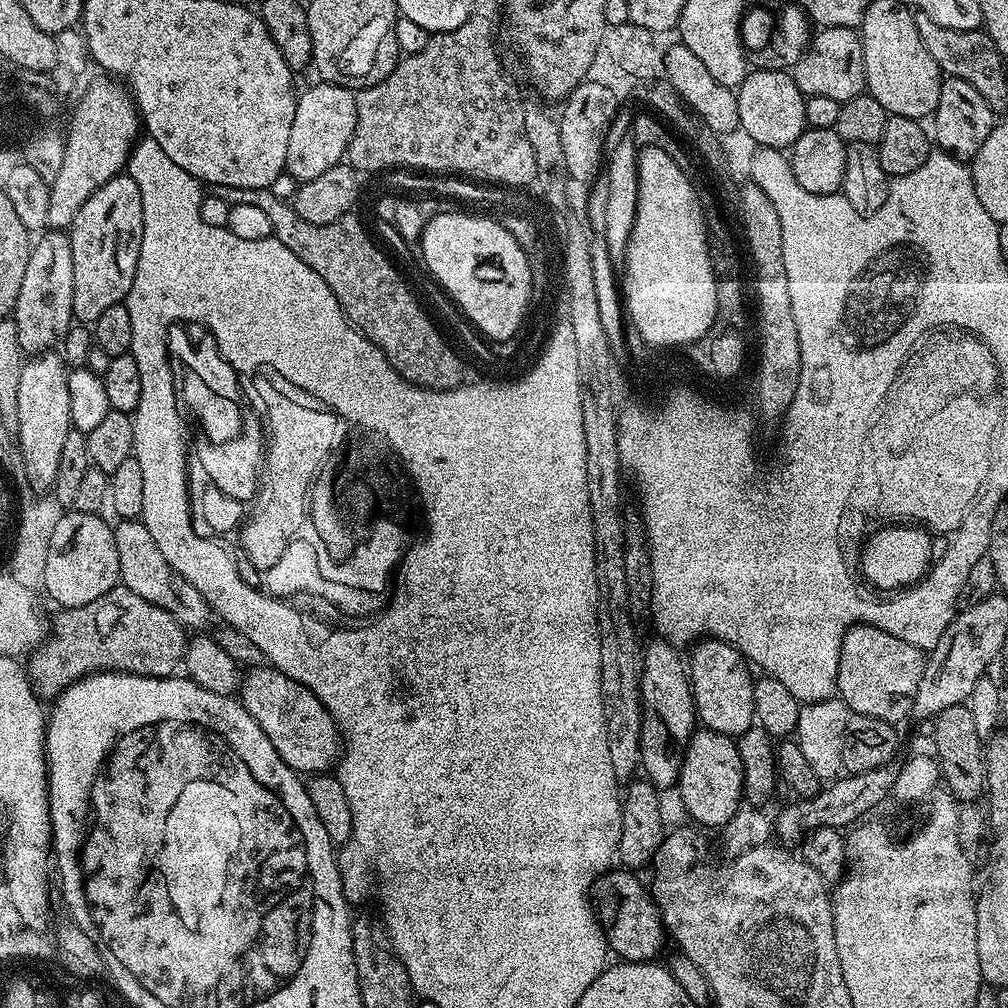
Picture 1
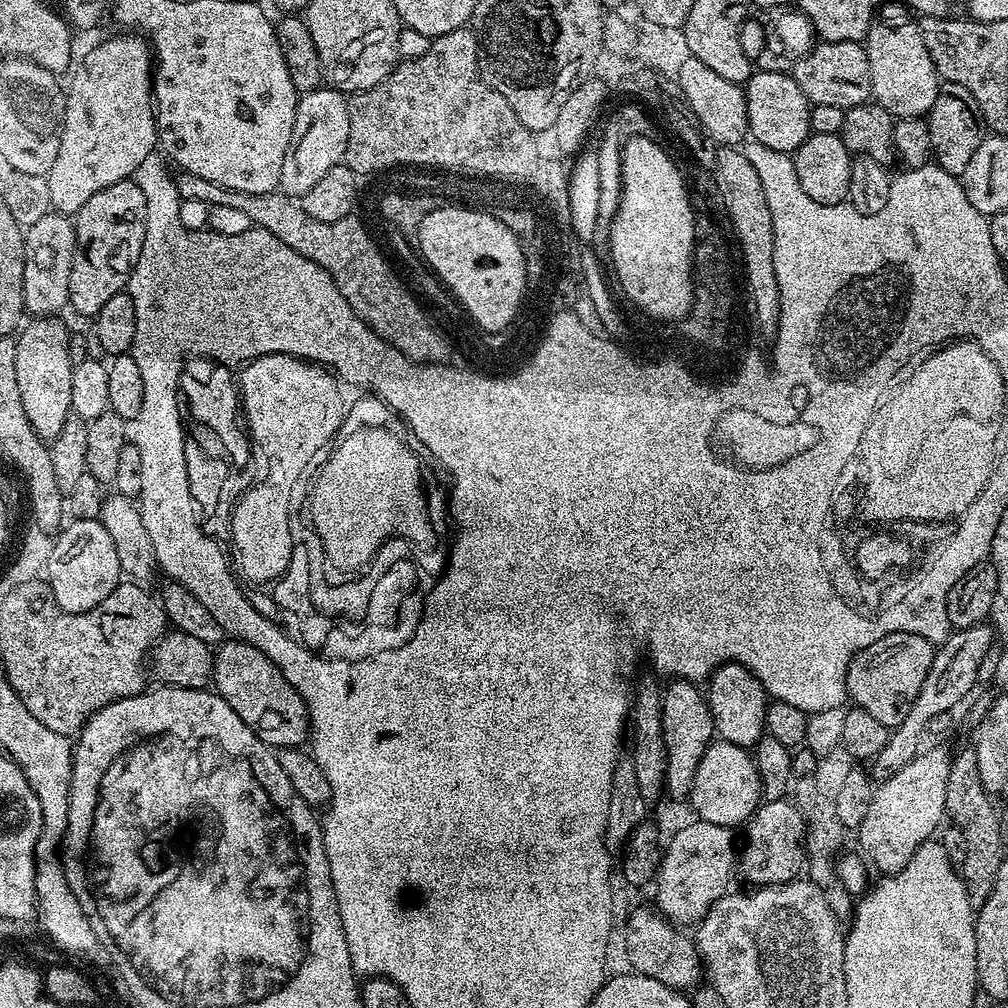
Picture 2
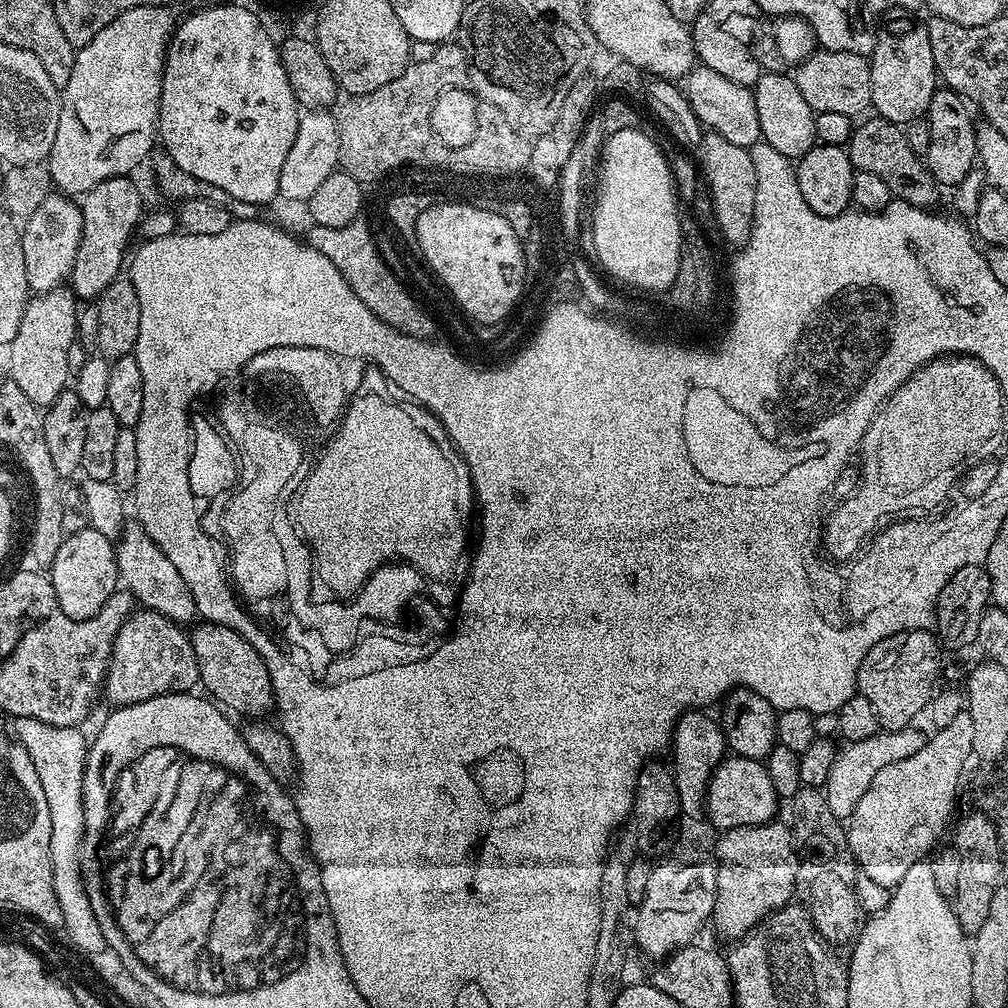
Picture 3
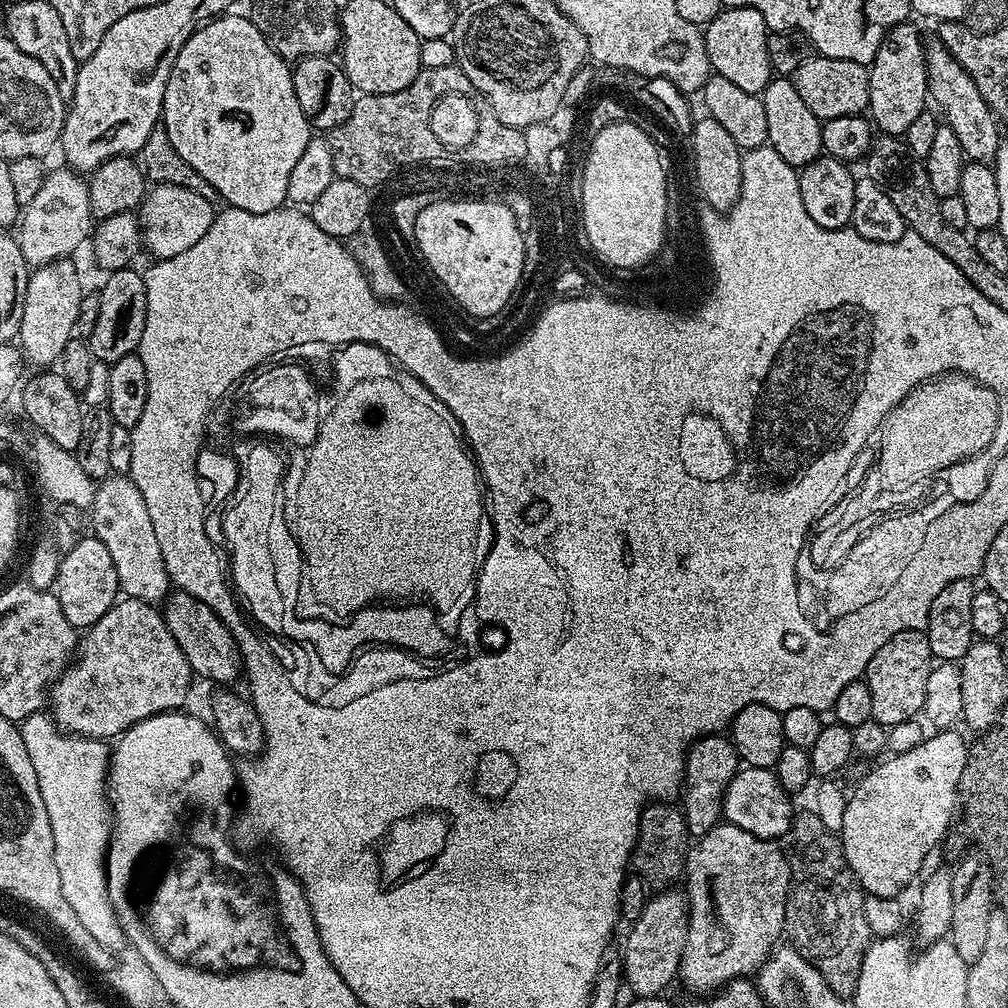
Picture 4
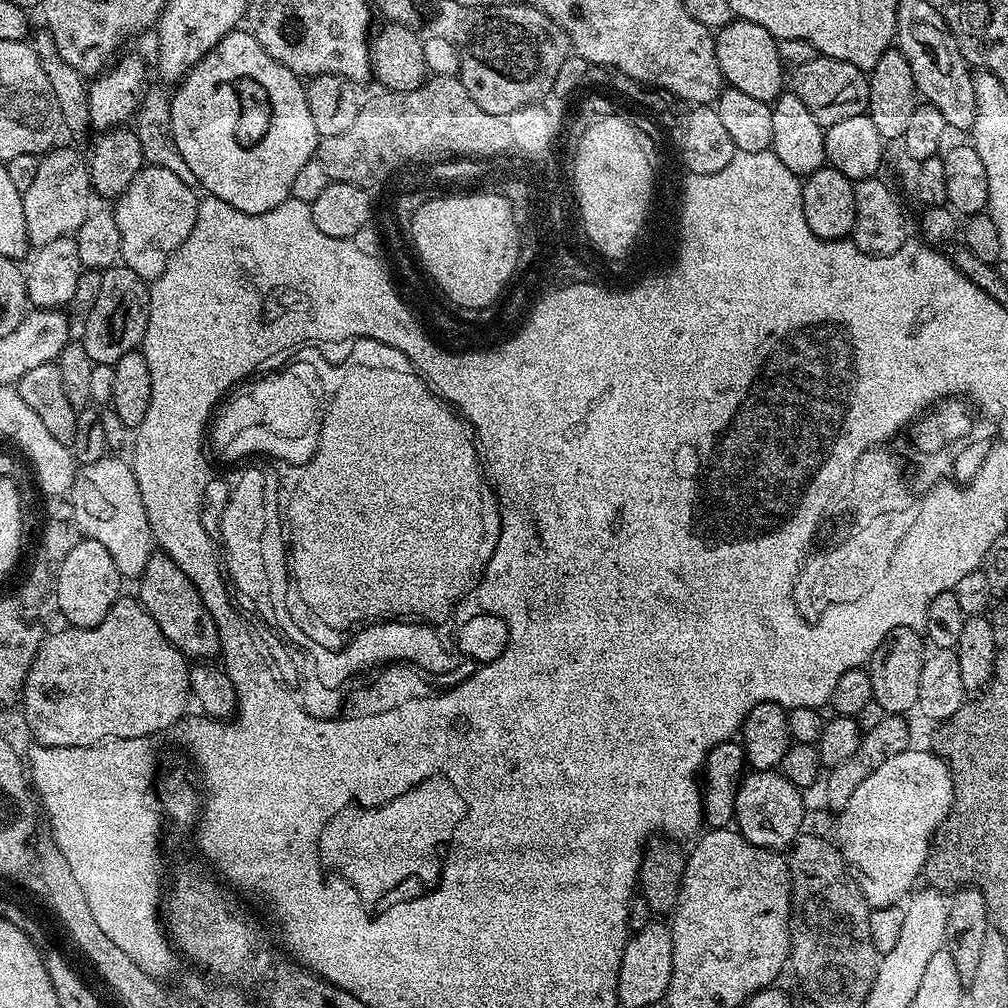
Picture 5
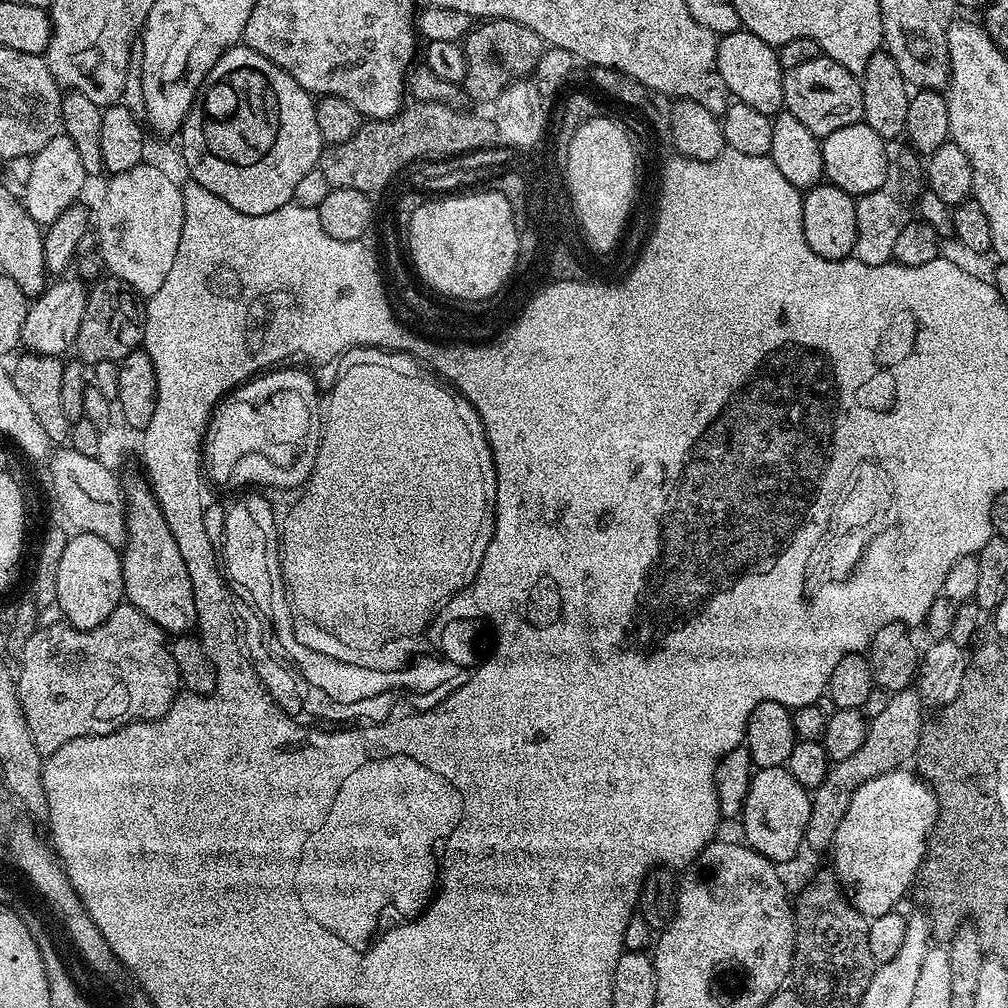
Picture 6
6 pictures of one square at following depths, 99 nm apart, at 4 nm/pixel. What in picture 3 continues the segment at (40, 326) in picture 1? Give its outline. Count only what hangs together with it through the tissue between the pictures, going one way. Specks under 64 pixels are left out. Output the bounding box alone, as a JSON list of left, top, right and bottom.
[20,194,82,294]

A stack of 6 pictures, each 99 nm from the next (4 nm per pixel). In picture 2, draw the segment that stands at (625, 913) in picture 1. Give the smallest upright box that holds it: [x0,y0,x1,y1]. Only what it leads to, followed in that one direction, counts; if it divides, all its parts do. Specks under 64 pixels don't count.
[624,908,702,990]

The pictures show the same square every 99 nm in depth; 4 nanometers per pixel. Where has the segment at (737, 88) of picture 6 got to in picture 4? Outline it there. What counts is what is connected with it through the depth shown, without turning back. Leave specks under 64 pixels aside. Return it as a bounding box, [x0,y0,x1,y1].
[703,8,774,94]

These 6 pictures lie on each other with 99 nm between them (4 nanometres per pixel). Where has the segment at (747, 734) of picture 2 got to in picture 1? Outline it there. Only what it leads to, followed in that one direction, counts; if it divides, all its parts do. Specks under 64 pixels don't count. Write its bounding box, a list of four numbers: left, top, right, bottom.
[690,639,756,738]

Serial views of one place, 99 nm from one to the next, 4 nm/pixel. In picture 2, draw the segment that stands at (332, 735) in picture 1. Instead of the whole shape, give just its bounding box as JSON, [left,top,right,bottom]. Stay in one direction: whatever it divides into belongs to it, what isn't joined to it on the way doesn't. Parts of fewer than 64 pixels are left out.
[210,638,309,748]

